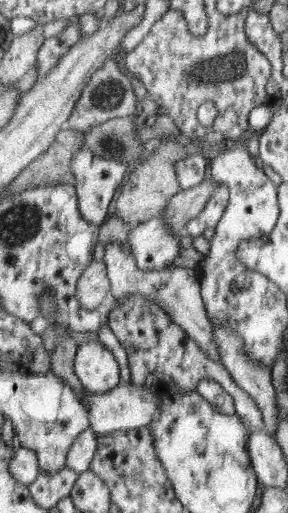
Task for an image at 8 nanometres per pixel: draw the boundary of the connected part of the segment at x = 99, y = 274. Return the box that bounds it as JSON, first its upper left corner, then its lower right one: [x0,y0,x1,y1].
[76,259,110,310]

